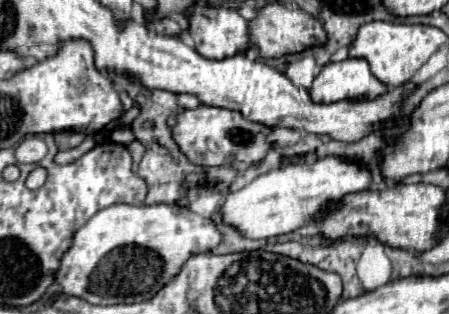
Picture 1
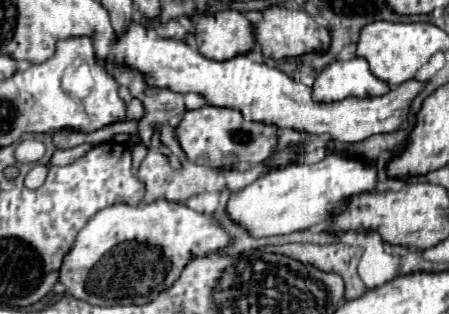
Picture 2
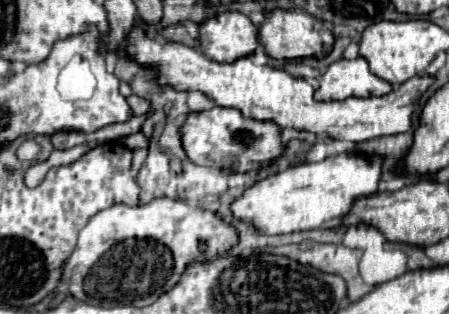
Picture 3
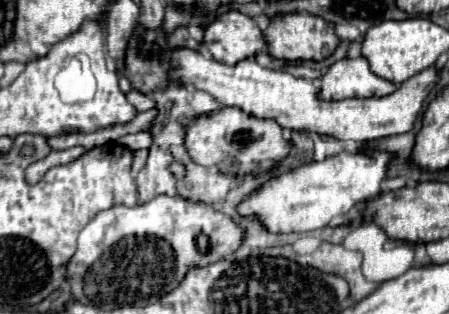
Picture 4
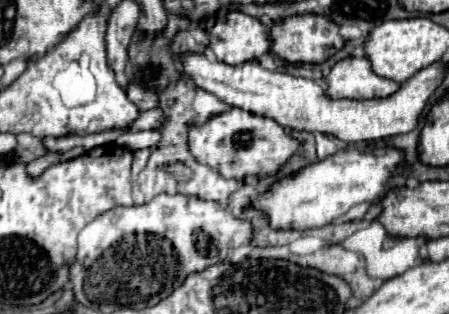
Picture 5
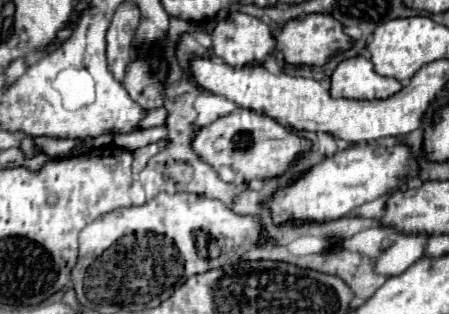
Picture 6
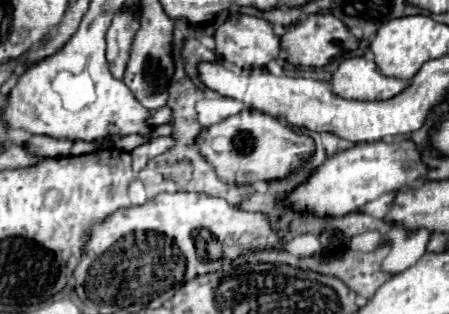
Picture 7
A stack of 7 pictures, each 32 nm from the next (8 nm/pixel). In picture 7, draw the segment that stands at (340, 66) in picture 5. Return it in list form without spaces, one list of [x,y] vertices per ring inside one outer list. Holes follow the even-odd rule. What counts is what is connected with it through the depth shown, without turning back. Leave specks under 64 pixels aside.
[[[364,56],[344,60],[332,74],[332,92],[350,100],[388,100],[406,88],[404,80],[382,76]]]

